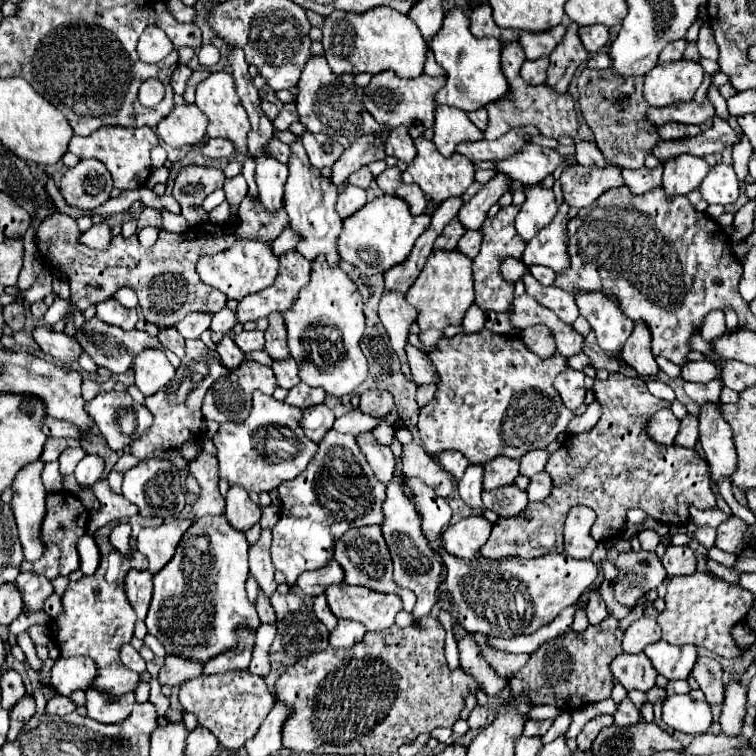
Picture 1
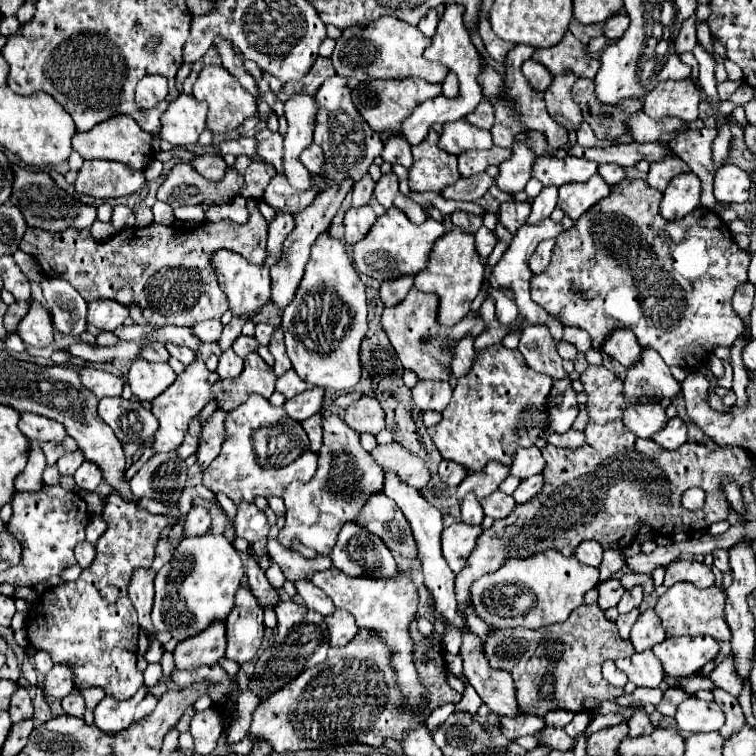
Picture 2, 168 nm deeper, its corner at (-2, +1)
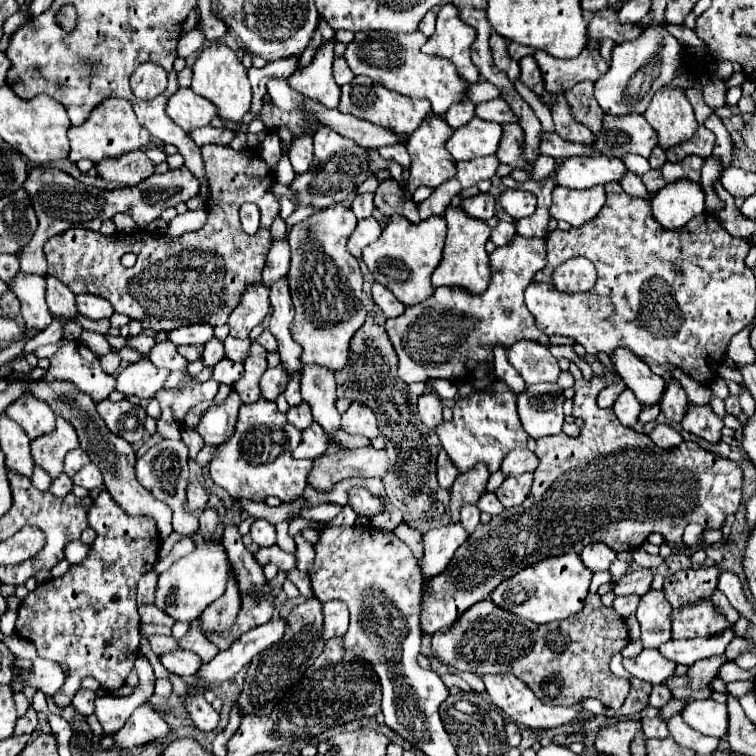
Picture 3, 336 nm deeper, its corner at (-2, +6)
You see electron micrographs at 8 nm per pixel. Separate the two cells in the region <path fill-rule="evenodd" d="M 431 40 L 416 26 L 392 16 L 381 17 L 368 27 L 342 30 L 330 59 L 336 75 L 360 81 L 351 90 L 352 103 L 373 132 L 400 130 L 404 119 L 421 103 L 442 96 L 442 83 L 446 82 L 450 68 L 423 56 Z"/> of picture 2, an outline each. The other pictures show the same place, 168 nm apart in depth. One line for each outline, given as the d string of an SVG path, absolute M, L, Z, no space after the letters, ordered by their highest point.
M384 16L370 23L368 27L347 27L342 30L341 38L336 41L330 59L336 75L349 80L358 79L364 82L370 79L416 78L426 82L442 84L446 82L450 68L445 68L441 62L427 60L423 52L432 38L428 38L419 28L401 19Z
M416 78L370 79L360 82L355 89L351 90L352 103L356 106L357 112L376 133L385 130L400 130L404 119L409 118L415 108L428 99L438 96L442 96L442 84Z

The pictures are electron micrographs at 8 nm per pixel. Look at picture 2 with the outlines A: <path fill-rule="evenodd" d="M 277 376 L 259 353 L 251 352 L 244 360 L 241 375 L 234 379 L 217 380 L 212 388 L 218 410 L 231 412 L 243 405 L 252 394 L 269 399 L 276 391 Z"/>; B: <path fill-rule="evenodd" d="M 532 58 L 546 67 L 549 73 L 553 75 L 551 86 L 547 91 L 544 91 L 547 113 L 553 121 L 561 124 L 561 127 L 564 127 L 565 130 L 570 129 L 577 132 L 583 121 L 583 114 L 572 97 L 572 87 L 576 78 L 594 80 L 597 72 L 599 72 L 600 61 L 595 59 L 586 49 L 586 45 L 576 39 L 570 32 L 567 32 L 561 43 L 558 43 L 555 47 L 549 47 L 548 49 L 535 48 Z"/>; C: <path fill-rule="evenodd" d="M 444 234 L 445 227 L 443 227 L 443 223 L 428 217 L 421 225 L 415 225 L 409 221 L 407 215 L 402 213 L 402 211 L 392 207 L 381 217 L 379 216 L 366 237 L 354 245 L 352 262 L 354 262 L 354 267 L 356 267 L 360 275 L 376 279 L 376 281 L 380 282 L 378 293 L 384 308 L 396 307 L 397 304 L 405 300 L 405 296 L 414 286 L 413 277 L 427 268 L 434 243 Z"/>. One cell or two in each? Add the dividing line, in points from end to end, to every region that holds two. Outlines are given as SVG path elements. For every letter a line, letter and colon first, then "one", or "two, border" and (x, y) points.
A: one
B: two, border (553, 76), (569, 71), (575, 78)
C: two, border (412, 277), (410, 275), (403, 275), (392, 280), (380, 282)

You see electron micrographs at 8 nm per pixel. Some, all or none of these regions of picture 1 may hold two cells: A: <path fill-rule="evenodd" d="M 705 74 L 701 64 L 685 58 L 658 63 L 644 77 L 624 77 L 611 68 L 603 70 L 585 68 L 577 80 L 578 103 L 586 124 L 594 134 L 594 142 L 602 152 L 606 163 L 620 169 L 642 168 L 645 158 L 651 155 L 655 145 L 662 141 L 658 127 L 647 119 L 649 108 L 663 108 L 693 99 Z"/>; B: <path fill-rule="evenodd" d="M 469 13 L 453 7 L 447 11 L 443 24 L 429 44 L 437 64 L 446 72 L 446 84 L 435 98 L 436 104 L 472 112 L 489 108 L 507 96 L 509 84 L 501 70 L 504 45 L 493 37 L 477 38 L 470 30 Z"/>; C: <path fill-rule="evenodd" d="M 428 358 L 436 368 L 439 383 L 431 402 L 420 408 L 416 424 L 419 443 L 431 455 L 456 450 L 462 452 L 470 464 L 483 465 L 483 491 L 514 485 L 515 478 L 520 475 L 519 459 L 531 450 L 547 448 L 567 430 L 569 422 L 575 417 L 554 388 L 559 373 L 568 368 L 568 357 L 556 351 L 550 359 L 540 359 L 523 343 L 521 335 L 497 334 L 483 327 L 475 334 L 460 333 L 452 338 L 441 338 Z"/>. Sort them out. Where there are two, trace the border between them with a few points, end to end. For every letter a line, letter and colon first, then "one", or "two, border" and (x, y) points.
A: two, border (644, 77), (642, 94), (650, 106)
B: one
C: two, border (518, 459), (499, 455), (487, 461), (484, 465)

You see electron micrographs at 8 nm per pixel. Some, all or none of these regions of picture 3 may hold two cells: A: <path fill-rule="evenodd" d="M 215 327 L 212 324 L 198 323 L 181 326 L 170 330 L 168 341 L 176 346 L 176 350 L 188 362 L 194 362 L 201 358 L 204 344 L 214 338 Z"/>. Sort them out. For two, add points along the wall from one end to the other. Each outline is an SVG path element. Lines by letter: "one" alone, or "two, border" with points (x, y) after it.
A: two, border (176, 347), (181, 344), (200, 344), (203, 347)

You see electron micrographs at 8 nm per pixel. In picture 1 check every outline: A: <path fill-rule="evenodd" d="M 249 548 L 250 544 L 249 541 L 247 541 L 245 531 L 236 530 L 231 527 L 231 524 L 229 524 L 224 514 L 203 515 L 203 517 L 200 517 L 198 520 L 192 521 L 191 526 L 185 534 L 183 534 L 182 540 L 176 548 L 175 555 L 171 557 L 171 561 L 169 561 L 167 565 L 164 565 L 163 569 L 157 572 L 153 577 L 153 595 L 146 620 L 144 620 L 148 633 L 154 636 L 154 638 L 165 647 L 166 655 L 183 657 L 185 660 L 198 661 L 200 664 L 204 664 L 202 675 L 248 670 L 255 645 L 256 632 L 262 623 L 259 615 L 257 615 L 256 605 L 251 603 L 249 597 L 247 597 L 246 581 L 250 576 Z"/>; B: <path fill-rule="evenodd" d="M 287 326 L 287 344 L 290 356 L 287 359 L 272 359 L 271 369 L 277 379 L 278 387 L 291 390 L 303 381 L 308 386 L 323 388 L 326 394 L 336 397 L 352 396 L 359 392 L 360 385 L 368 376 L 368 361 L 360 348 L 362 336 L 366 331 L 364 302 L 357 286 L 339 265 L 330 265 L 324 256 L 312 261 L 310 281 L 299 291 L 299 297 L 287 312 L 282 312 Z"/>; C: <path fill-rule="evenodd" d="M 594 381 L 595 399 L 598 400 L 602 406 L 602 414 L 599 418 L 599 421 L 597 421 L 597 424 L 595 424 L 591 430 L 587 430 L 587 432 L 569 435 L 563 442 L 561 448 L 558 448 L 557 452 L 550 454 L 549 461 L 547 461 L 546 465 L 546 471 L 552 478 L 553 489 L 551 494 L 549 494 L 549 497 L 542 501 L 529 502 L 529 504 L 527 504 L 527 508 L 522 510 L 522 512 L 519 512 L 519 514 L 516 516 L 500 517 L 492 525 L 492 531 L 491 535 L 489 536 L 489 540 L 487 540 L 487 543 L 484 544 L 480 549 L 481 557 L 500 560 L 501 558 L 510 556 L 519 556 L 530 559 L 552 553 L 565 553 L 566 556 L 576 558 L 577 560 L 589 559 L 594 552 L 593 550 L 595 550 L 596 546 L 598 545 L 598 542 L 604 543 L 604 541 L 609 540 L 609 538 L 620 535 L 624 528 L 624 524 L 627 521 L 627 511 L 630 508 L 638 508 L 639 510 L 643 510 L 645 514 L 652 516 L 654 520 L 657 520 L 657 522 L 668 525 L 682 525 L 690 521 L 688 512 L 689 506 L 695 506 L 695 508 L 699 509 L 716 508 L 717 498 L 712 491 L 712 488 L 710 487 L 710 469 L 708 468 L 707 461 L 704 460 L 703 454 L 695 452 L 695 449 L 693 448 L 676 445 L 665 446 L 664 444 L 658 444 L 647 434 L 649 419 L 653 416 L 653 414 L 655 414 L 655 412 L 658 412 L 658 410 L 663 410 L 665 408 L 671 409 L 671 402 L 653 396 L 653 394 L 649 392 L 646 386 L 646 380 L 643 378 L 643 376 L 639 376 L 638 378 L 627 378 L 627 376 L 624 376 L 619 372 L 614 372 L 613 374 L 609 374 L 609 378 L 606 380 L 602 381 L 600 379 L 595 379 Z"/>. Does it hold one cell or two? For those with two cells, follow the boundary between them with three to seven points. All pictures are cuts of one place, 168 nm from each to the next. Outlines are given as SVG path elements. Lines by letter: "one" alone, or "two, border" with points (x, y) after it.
A: two, border (255, 633), (247, 628), (241, 628), (236, 634), (236, 646), (219, 653), (205, 665)
B: two, border (290, 355), (298, 366), (297, 374), (300, 380)
C: two, border (597, 542), (589, 533), (594, 513), (587, 506), (575, 505), (564, 521), (564, 552)

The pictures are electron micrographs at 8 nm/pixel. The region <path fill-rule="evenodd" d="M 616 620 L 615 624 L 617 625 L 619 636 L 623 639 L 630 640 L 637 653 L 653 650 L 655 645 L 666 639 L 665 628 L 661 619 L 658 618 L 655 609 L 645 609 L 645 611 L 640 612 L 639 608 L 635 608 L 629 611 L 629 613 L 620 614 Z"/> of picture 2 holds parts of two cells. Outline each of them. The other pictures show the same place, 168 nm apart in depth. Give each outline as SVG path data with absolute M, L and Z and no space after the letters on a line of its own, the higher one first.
M639 608L632 609L629 613L620 614L615 624L617 625L619 636L623 639L630 640L630 633L637 618L639 618Z
M655 609L640 612L630 633L630 641L637 653L653 650L666 639L666 632Z

